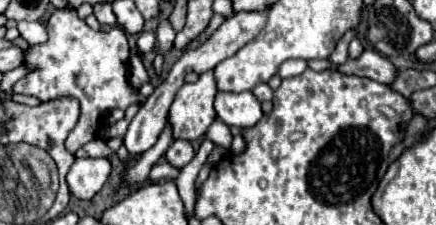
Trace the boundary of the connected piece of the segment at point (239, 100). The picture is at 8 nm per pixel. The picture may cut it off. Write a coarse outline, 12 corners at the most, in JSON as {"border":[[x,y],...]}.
{"border":[[217,92],[215,112],[227,126],[251,128],[261,104],[251,92]]}

